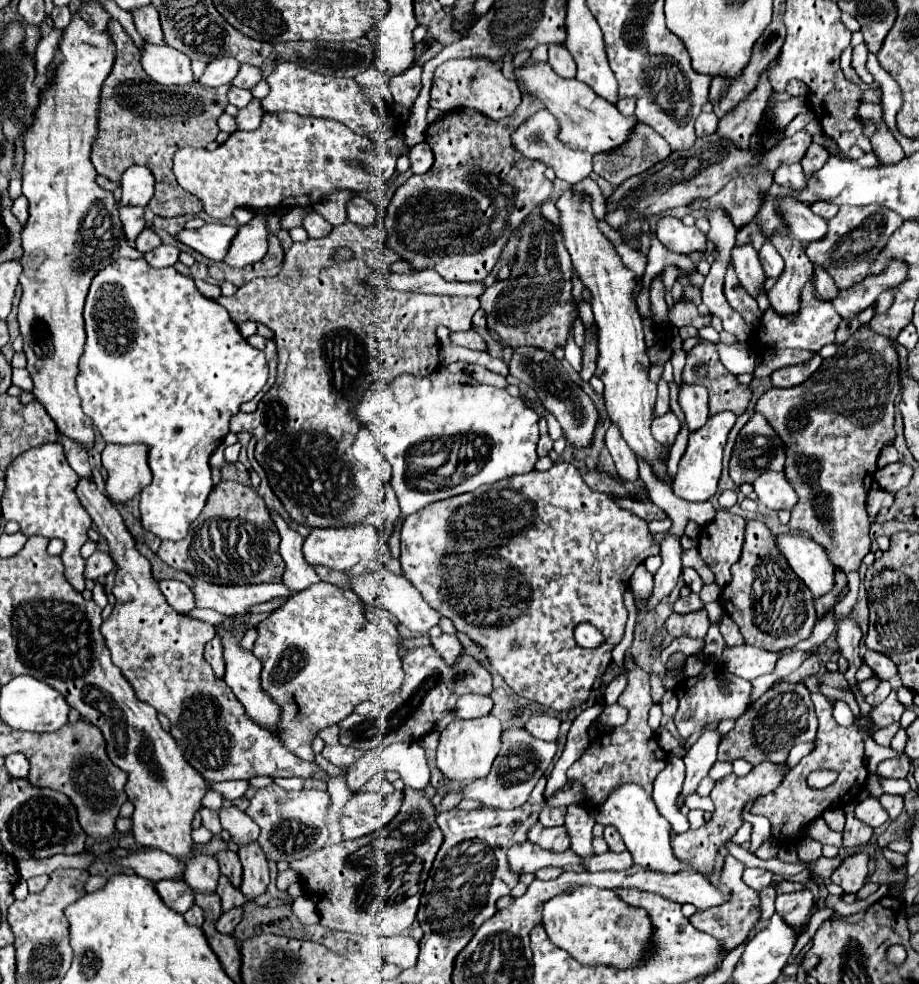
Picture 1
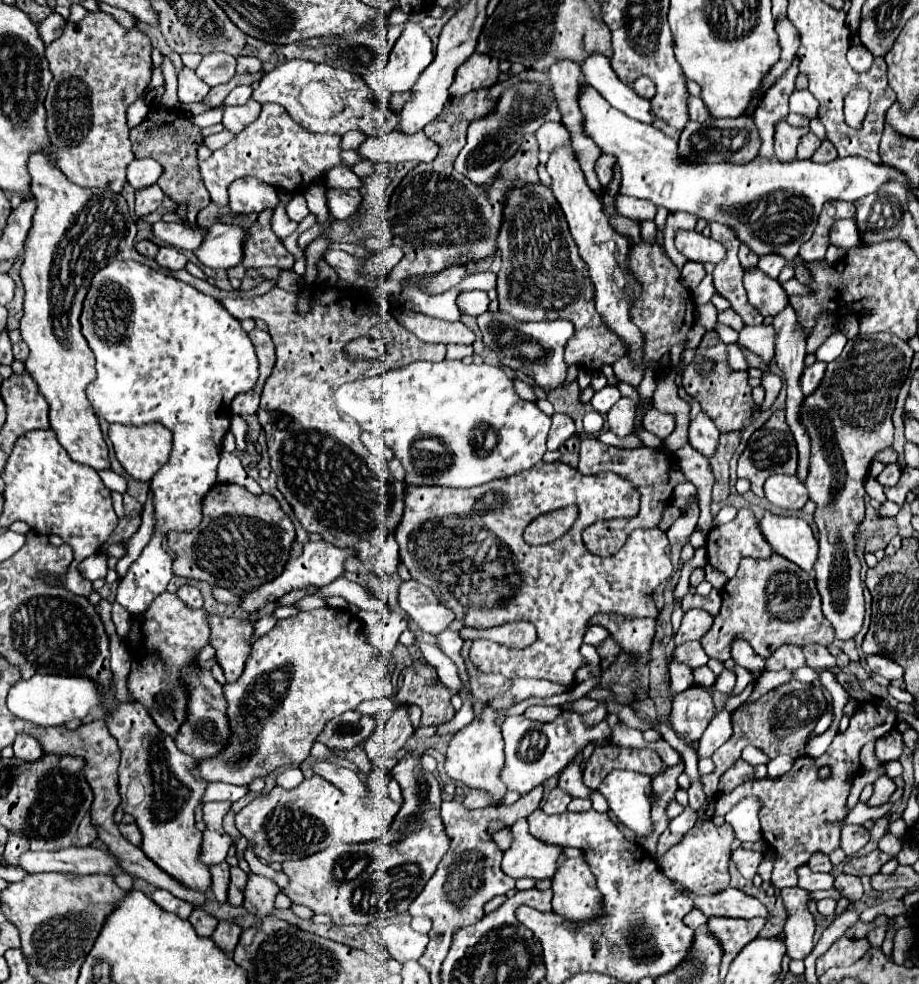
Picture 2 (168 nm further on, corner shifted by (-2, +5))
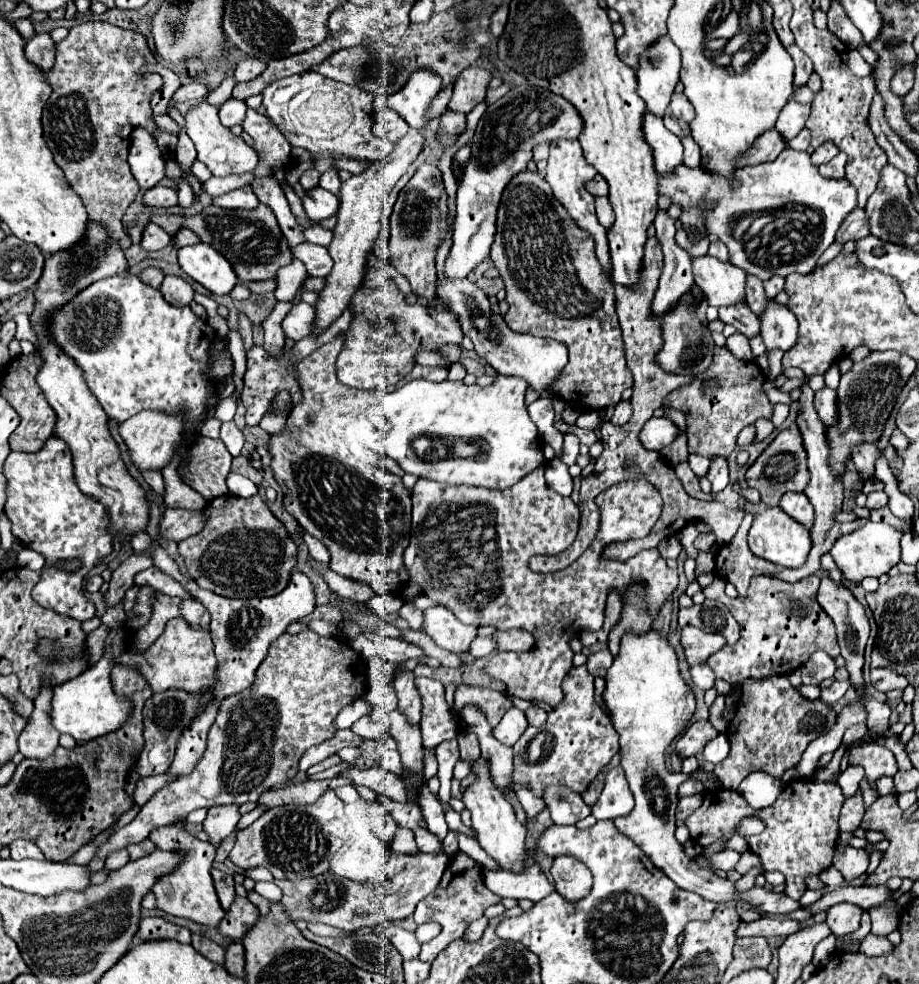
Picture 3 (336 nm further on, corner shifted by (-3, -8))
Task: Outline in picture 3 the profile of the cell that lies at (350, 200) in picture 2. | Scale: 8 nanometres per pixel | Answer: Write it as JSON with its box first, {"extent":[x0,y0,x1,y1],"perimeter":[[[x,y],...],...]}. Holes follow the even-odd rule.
{"extent":[303,187,339,223],"perimeter":[[[313,187],[307,191],[307,197],[303,197],[303,207],[305,213],[319,223],[339,213],[339,197],[323,187]]]}

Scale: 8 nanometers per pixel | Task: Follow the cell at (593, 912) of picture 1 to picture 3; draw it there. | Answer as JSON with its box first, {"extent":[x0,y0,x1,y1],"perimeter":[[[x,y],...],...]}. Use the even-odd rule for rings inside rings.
{"extent":[551,857,591,903],"perimeter":[[[555,857],[551,875],[555,881],[555,891],[559,891],[559,895],[563,895],[563,899],[567,899],[569,903],[577,903],[591,893],[591,871],[573,857]]]}

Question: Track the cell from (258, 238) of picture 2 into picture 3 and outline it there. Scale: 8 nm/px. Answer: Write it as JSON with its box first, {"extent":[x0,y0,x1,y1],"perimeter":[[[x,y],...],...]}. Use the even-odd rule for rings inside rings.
{"extent":[151,205,293,283],"perimeter":[[[211,205],[201,215],[195,215],[195,217],[183,219],[177,215],[153,215],[151,221],[157,223],[159,227],[163,227],[171,235],[175,235],[179,231],[179,225],[195,231],[199,235],[201,243],[215,247],[217,251],[221,251],[227,257],[227,261],[233,265],[239,281],[243,281],[243,283],[275,279],[277,269],[289,265],[293,261],[287,239],[279,231],[277,219],[267,205],[261,205],[255,211],[243,211],[243,209],[227,211],[227,209],[219,209],[219,207]]]}

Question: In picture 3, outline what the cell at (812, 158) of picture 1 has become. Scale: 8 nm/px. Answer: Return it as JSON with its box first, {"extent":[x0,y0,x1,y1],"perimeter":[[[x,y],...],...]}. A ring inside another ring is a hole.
{"extent":[819,153,847,179],"perimeter":[[[839,153],[835,159],[831,159],[829,163],[821,165],[821,167],[819,167],[819,173],[821,173],[823,177],[835,177],[835,179],[839,179],[839,177],[845,175],[845,163],[847,163],[847,155]]]}

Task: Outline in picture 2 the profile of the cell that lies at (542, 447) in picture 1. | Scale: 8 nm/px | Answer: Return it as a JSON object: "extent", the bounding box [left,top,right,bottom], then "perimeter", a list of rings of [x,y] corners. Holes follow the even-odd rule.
{"extent":[548,414,576,450],"perimeter":[[[554,414],[550,436],[548,436],[548,450],[558,450],[560,444],[572,438],[574,434],[576,434],[574,420],[568,414]]]}

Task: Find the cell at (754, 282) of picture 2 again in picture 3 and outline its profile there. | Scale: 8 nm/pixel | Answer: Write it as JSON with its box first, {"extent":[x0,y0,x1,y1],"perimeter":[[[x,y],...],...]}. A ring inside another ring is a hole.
{"extent":[759,299,797,351],"perimeter":[[[775,299],[767,301],[767,311],[759,315],[761,337],[767,349],[787,351],[797,341],[797,319],[789,307],[777,303]]]}

